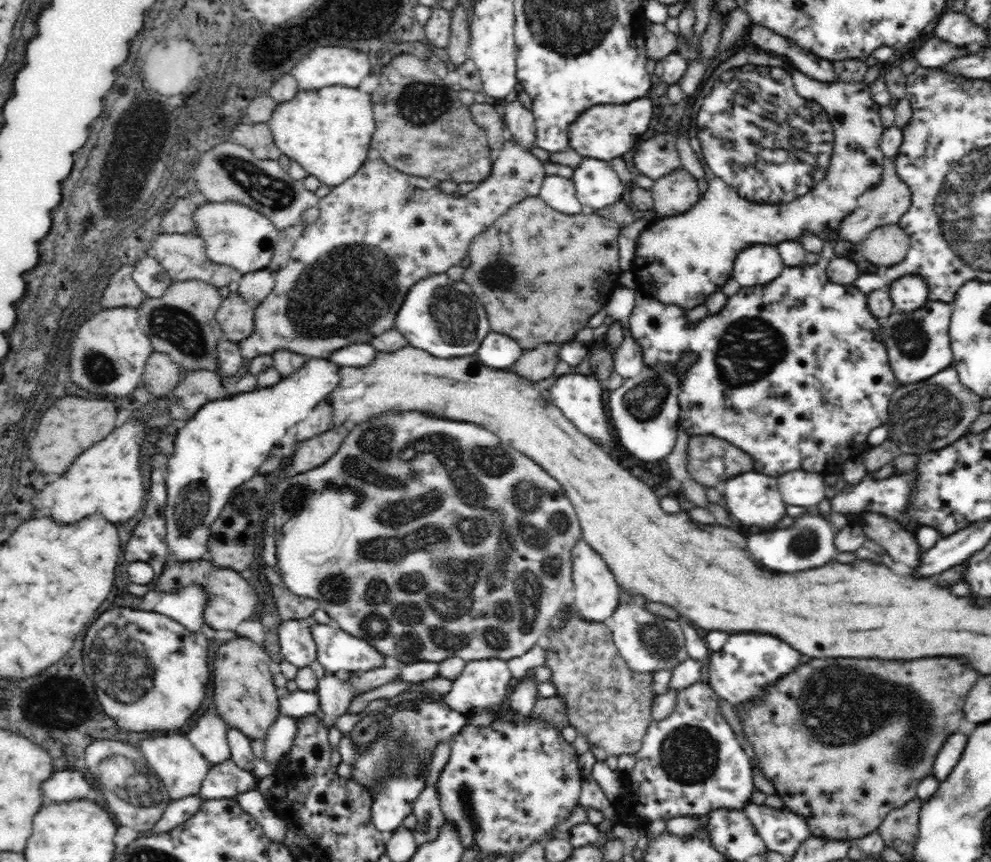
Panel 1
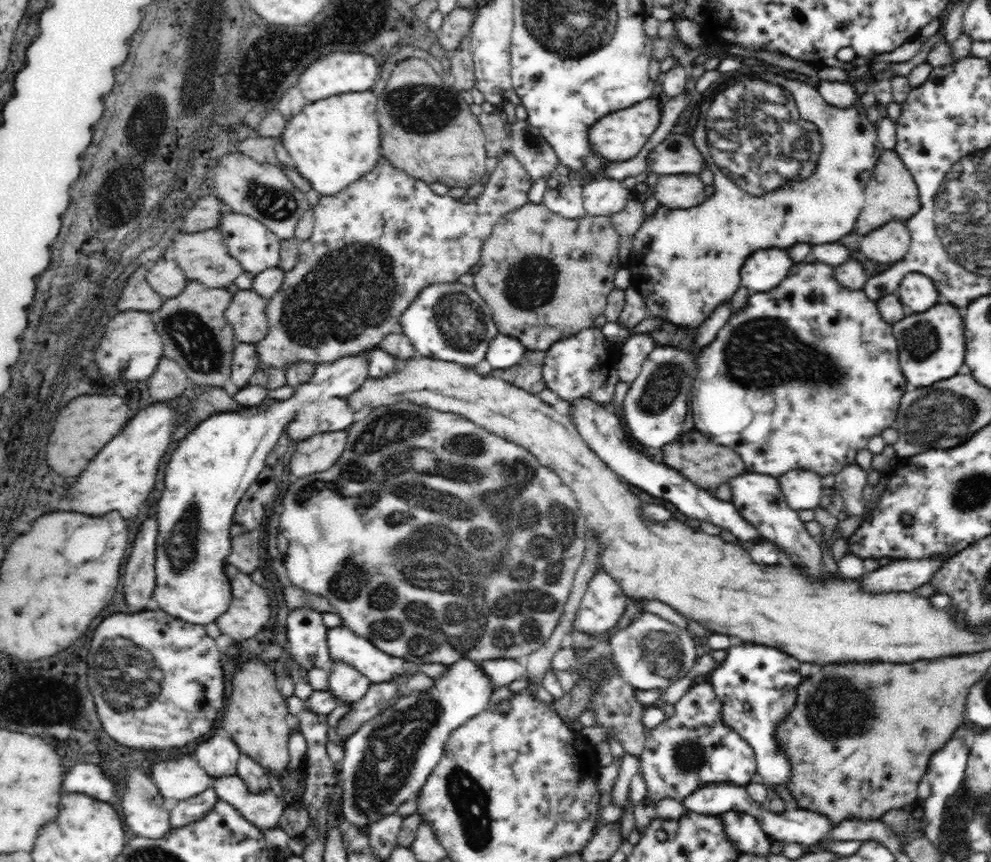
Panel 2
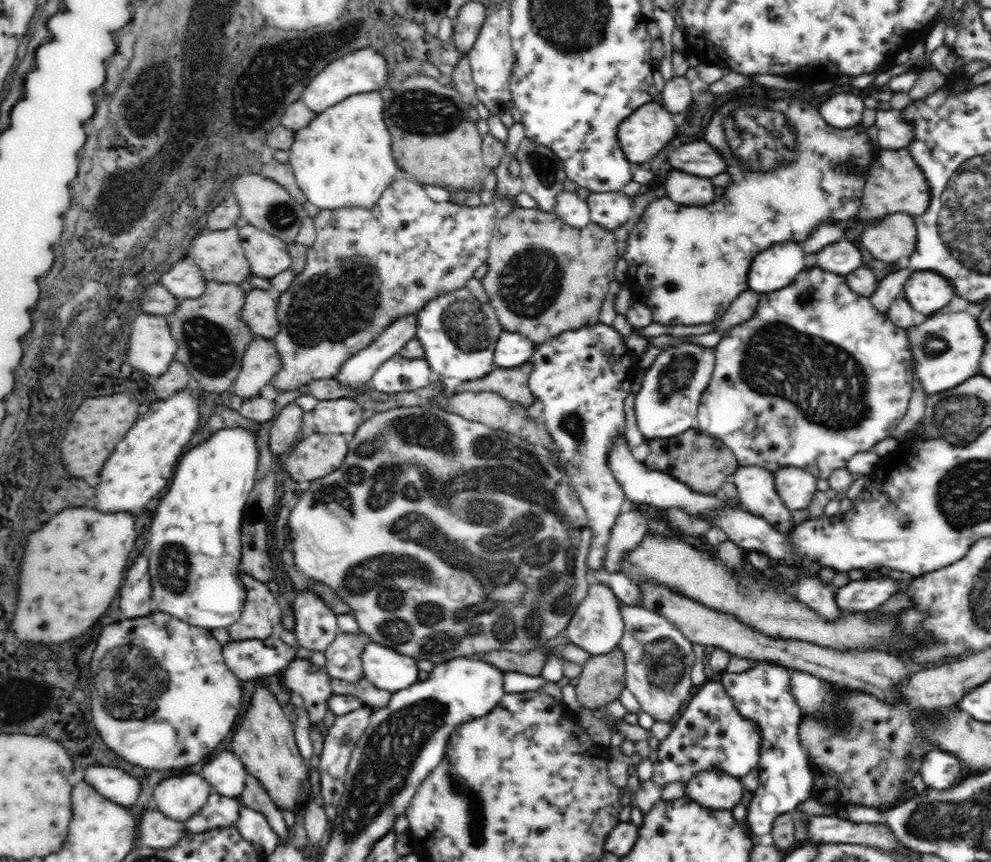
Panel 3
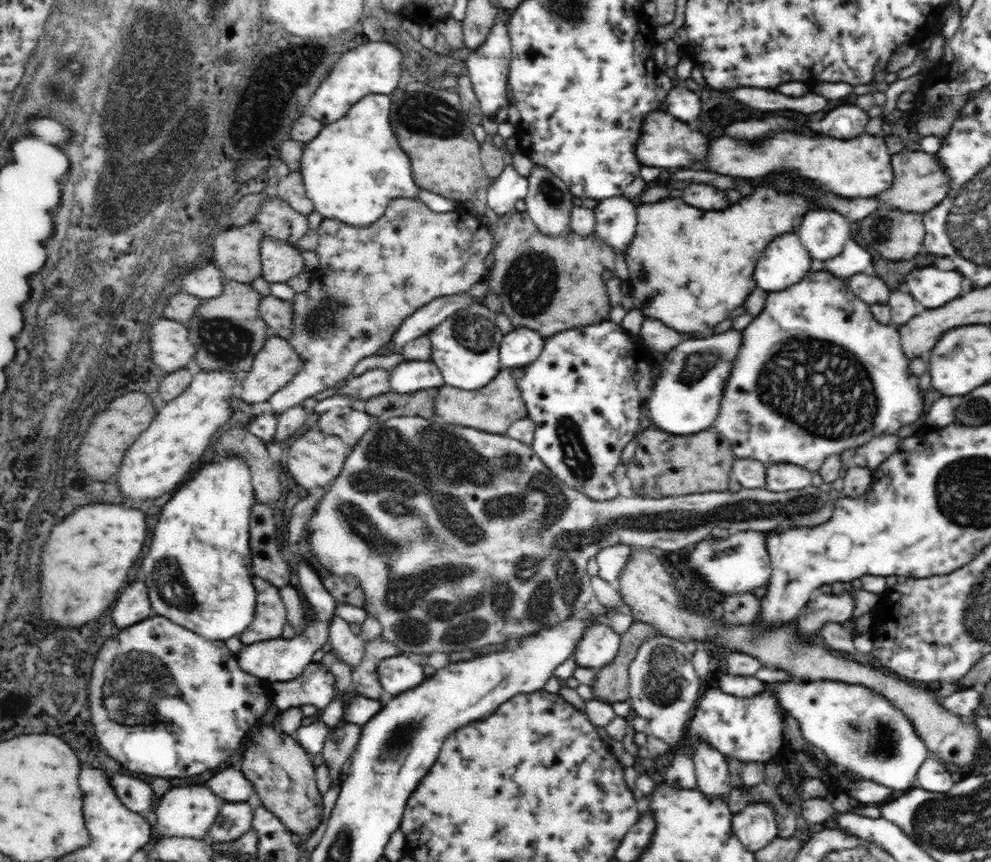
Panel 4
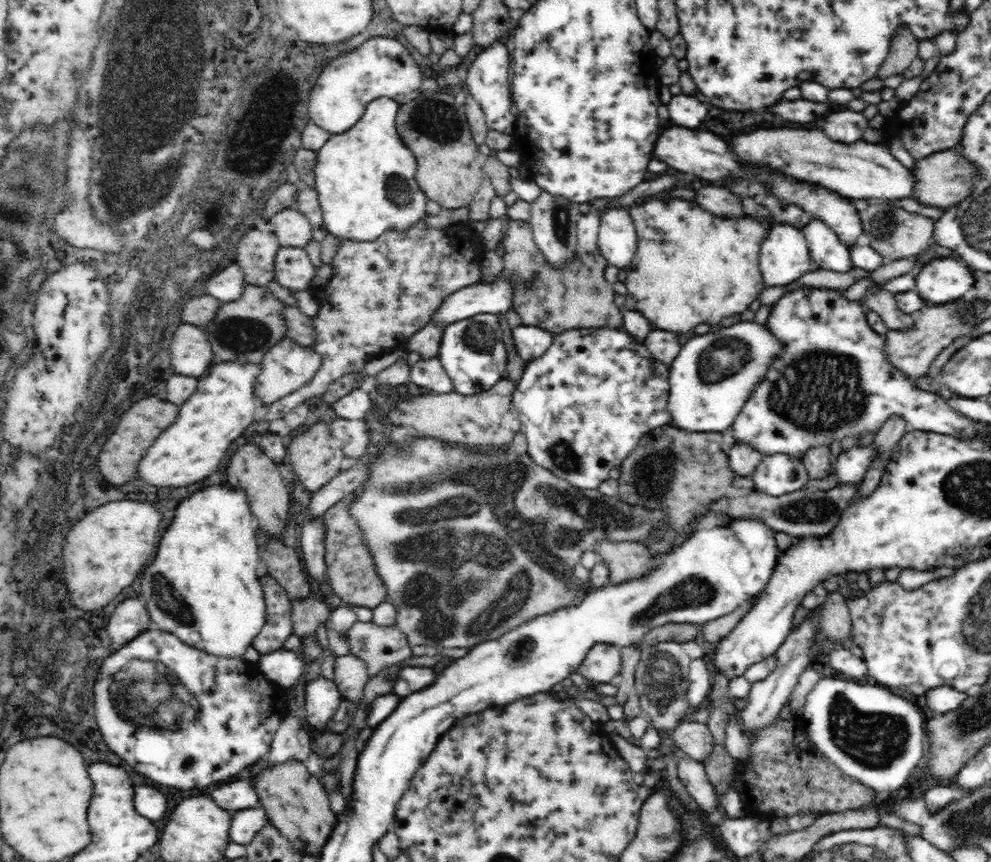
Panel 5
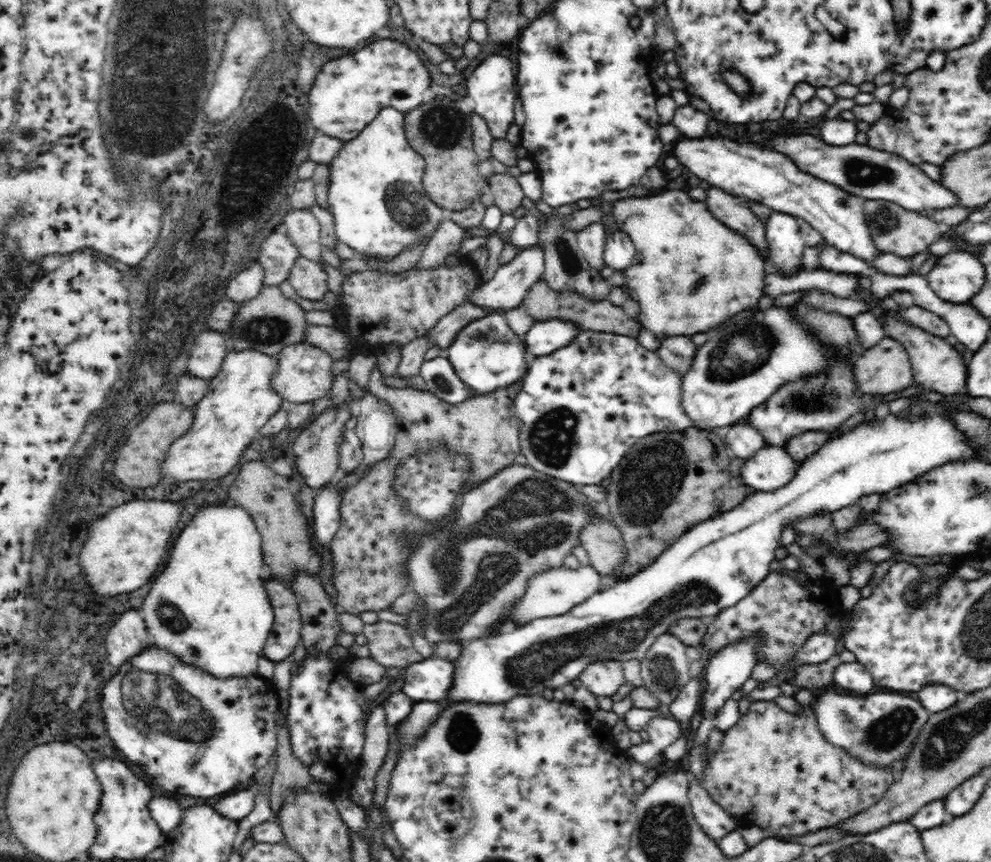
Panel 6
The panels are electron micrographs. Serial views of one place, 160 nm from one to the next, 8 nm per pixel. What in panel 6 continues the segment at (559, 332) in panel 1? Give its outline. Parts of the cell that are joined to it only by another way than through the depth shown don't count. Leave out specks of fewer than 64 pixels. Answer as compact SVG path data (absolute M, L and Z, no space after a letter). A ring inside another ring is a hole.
M544 279L532 284L521 305L535 321L571 320L583 330L619 333L622 336L635 337L636 340L642 330L641 323L636 318L629 318L622 307L612 304L610 300L590 300L584 299L584 296L578 295L576 292L556 292L548 287Z

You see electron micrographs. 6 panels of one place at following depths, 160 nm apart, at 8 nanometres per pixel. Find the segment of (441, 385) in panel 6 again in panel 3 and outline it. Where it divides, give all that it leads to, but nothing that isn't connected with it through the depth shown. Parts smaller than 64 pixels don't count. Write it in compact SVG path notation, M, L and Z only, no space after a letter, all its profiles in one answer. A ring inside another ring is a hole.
M394 356L380 365L369 380L371 388L388 395L426 388L436 381L425 359Z

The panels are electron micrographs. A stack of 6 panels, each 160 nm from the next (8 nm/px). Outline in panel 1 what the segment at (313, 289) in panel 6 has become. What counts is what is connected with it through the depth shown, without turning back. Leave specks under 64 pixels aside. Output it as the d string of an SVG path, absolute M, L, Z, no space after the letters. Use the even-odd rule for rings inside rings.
M236 201L208 202L193 212L192 222L195 233L203 239L204 253L212 263L225 264L244 275L268 268L279 232L268 217Z

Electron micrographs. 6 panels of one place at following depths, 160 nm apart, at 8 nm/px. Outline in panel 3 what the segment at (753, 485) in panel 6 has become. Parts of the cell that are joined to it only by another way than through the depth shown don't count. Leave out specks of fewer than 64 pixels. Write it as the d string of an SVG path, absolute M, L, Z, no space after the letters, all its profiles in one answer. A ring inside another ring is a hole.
M784 467L773 472L776 492L791 510L802 510L816 492L817 478L800 467Z

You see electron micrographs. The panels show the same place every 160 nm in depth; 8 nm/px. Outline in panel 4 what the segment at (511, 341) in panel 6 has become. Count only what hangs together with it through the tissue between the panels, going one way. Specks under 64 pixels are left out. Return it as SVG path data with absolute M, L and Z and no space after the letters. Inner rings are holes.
M482 303L448 316L427 334L431 340L431 358L436 363L445 384L462 390L484 388L502 369L500 343L505 334L496 326L496 313Z

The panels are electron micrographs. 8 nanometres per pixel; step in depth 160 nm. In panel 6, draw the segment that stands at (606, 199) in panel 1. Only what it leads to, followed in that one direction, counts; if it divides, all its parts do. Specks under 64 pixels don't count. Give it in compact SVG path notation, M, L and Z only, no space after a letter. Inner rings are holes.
M624 231L608 232L603 252L606 267L623 272L632 266L635 254L634 243Z

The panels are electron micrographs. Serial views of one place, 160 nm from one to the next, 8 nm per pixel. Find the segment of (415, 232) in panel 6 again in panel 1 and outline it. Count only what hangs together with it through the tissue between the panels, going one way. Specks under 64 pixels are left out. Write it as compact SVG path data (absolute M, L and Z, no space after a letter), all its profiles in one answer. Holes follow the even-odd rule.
M326 85L317 91L299 89L293 99L277 104L269 118L268 126L274 136L274 145L282 154L296 161L309 175L315 176L320 184L332 188L354 176L367 162L368 150L371 148L370 143L375 131L371 95L357 88L340 85Z

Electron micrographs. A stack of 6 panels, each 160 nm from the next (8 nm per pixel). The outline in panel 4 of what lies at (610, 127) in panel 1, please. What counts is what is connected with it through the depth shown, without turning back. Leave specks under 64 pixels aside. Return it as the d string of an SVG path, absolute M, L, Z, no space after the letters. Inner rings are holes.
M664 111L648 113L641 124L640 142L636 145L636 157L642 166L658 166L658 168L676 168L676 166L690 166L700 152L704 152L704 144L708 138L702 132L690 130L672 114Z

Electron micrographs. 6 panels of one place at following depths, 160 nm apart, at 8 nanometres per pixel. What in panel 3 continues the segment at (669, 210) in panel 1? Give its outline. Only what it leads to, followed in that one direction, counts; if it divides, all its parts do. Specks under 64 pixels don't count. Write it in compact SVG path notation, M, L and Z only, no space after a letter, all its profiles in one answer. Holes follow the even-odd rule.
M672 172L665 182L668 199L692 207L692 204L714 204L715 184L711 179L700 178L684 172Z

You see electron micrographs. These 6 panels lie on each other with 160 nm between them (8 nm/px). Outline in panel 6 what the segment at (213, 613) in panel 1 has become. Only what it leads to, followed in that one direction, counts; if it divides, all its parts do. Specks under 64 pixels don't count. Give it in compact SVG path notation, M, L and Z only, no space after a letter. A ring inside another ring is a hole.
M269 578L264 581L264 586L269 594L275 621L263 651L265 658L278 663L292 655L301 642L303 623L295 592L288 584Z

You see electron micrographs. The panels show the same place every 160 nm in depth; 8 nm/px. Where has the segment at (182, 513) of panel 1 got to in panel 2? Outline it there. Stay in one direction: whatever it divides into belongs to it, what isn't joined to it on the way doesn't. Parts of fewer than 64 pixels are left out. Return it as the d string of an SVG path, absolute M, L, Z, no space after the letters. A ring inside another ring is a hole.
M378 344L371 350L352 356L340 357L330 364L315 366L315 373L308 383L295 387L295 393L289 399L275 401L266 412L260 414L256 408L242 408L241 411L216 412L208 416L196 430L192 430L174 450L166 466L164 490L158 500L158 540L156 540L156 590L153 598L158 602L160 610L168 615L184 621L184 623L202 625L216 623L216 620L230 608L232 600L231 586L225 576L225 568L229 566L227 556L232 552L229 528L238 501L244 496L246 489L256 480L266 465L266 456L274 449L274 444L289 422L294 420L298 410L304 404L316 400L334 397L349 397L356 392L369 376L369 356L374 349L382 349Z

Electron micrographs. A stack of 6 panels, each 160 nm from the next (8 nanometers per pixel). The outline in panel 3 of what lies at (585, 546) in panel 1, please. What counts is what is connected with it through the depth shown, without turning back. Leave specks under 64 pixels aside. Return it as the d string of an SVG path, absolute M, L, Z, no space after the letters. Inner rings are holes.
M593 583L587 595L576 608L567 629L567 638L590 656L606 655L614 651L622 640L625 623L621 616L620 602L610 587Z

